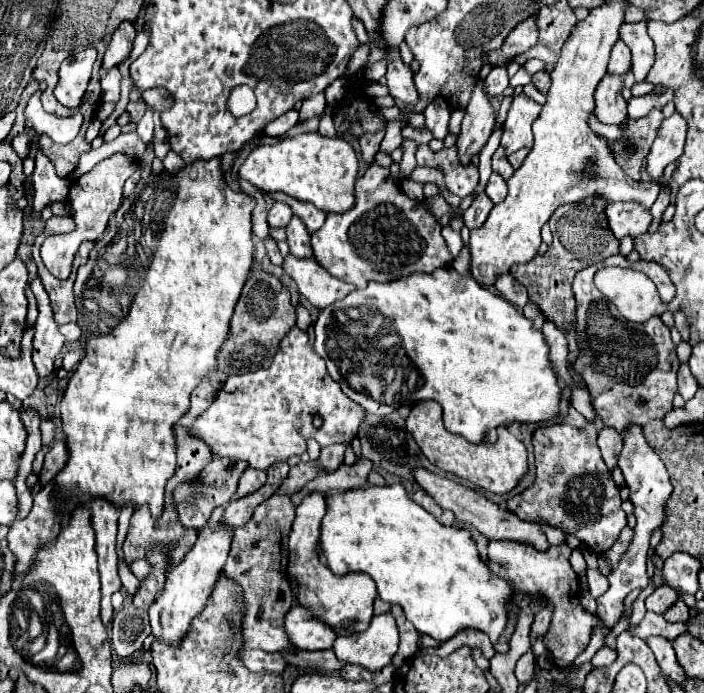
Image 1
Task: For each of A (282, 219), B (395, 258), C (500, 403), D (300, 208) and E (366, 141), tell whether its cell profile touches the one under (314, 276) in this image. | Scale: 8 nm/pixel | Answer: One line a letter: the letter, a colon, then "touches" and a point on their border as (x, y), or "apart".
A: apart
B: touches (330, 274)
C: touches (341, 298)
D: apart
E: apart

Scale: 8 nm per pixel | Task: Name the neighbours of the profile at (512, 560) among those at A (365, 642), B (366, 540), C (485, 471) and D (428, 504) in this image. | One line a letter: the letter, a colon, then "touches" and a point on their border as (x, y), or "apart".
A: apart
B: touches (510, 586)
C: apart
D: apart

